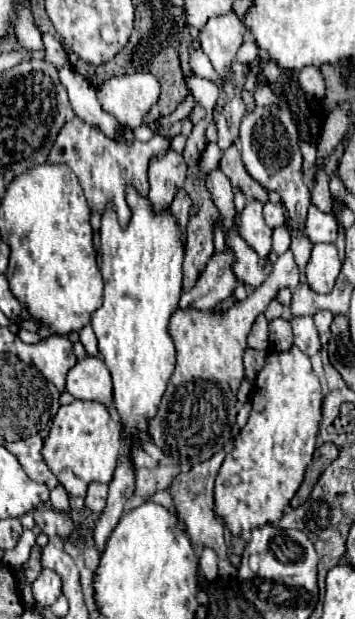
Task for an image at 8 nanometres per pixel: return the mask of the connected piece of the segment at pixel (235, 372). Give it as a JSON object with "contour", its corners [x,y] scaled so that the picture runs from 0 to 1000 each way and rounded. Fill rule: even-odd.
{"contour":[[[820,404],[772,426],[772,439],[715,465],[693,485],[665,488],[642,501],[496,501],[479,511],[479,543],[496,556],[496,595],[473,614],[451,662],[423,682],[428,714],[507,753],[552,753],[631,724],[665,682],[665,633],[687,611],[682,575],[693,543],[715,517],[755,498],[789,465],[834,465],[845,459],[839,430]]]}

